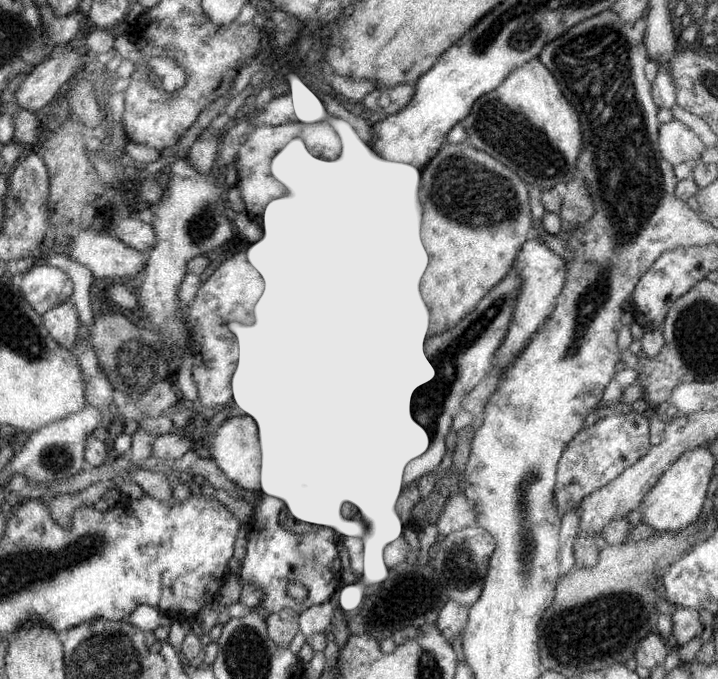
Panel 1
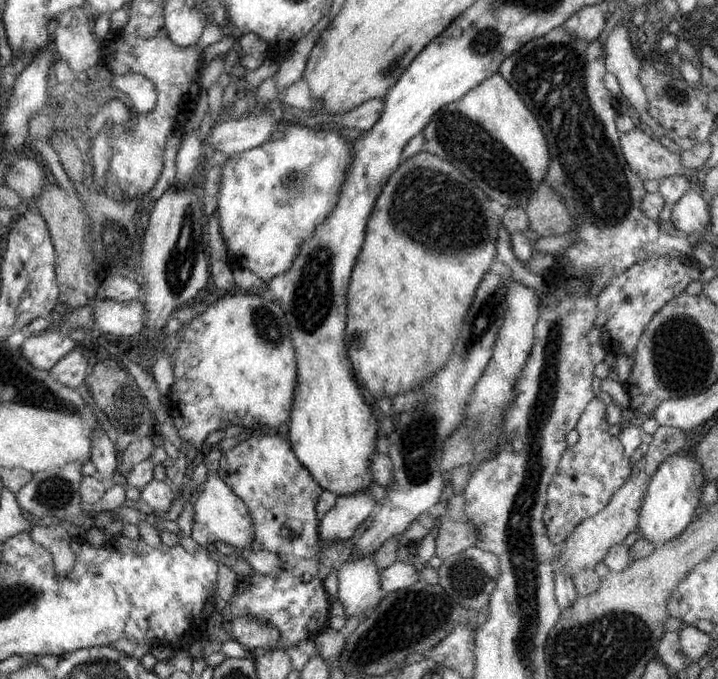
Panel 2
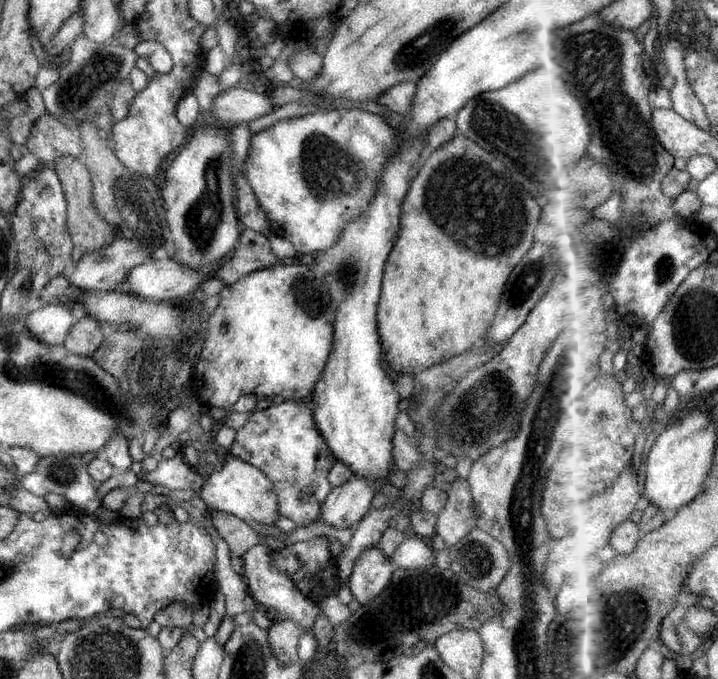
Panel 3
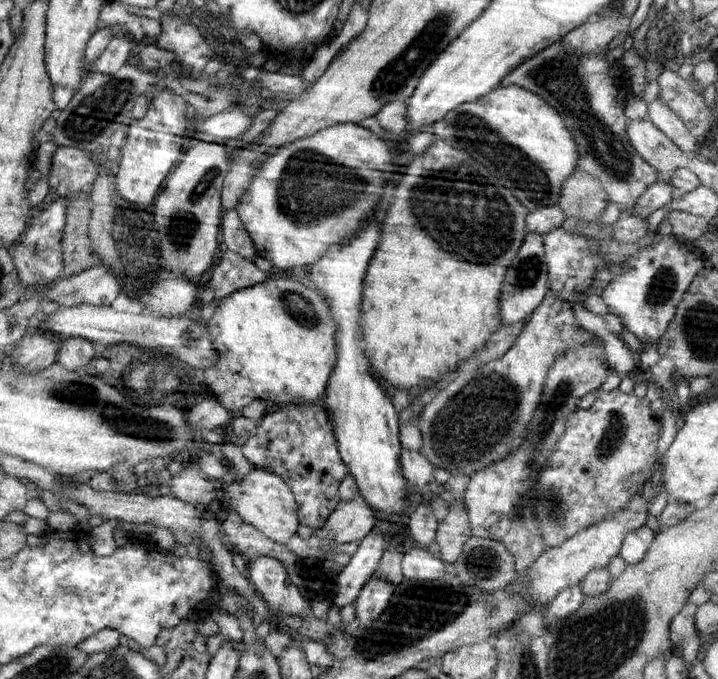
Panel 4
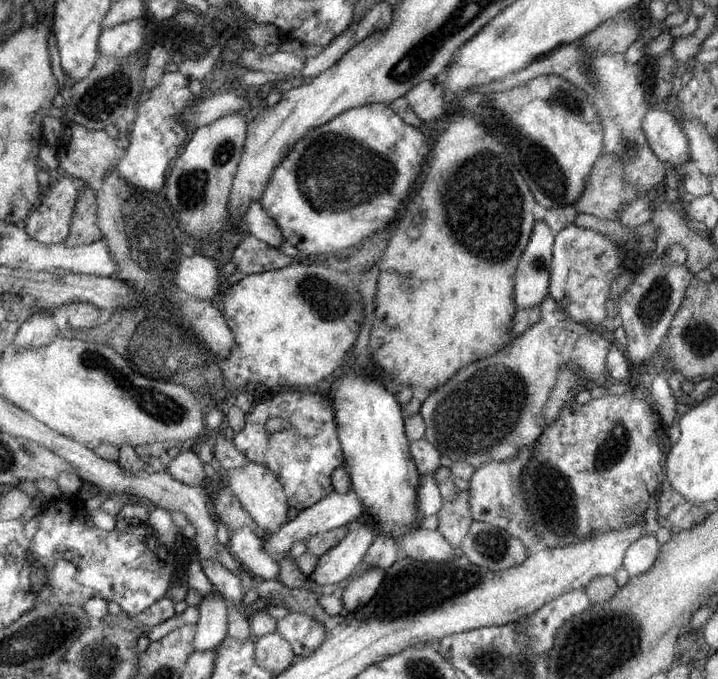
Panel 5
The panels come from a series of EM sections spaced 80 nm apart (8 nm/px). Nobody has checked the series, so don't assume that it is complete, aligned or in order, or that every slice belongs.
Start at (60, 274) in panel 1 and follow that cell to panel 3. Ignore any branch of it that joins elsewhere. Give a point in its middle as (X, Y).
(53, 325)

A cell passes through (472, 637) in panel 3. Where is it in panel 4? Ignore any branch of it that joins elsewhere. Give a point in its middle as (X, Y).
(474, 666)

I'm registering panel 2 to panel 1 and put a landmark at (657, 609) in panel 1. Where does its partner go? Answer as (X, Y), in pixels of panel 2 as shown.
(656, 630)

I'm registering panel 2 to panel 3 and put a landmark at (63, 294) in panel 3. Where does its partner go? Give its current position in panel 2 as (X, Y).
(49, 332)

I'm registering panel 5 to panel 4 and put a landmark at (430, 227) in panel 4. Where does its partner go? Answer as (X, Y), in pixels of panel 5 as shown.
(448, 214)

